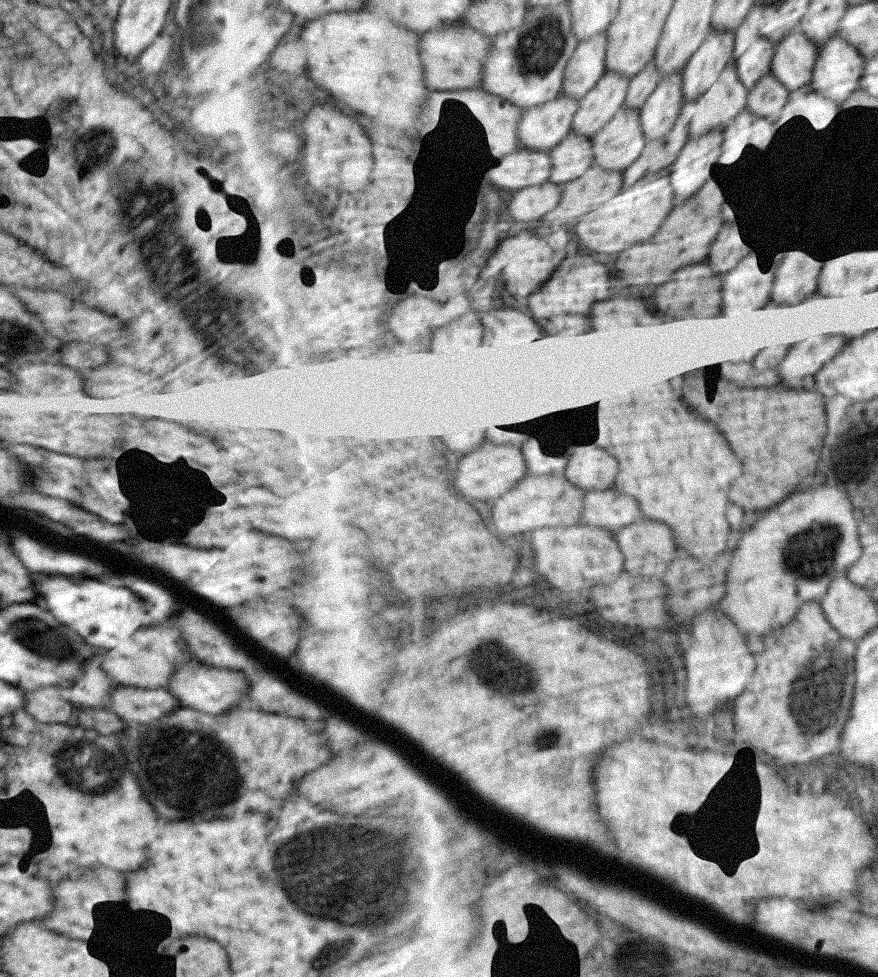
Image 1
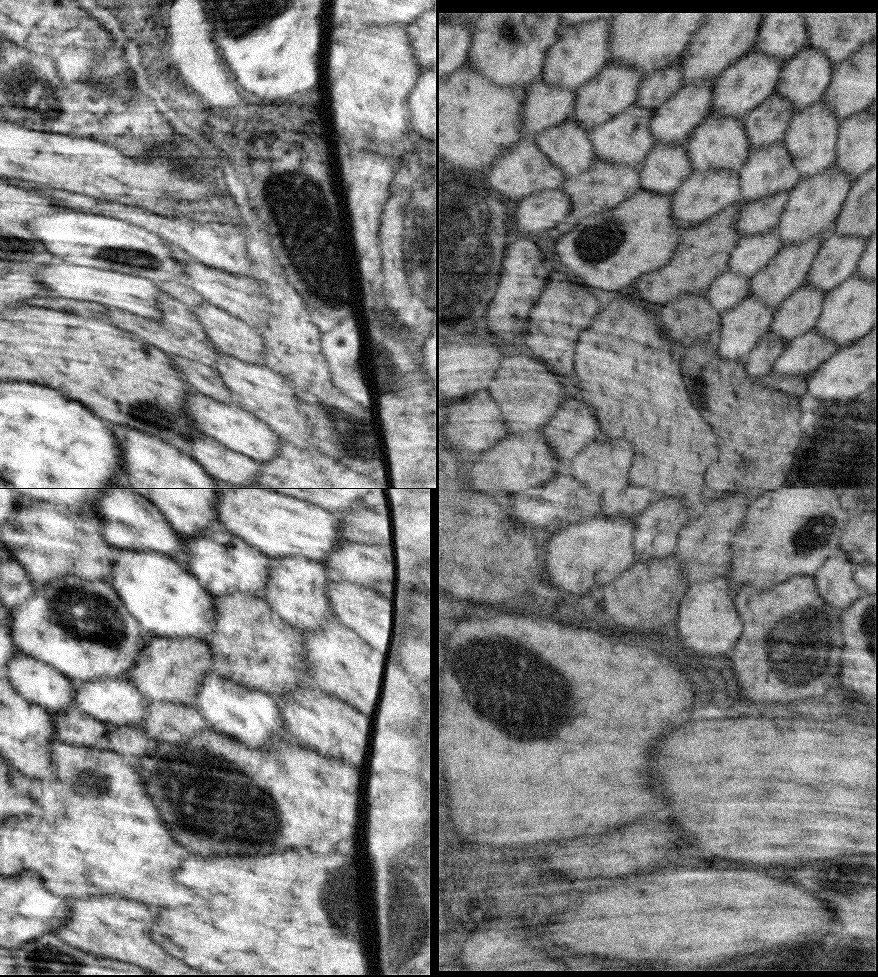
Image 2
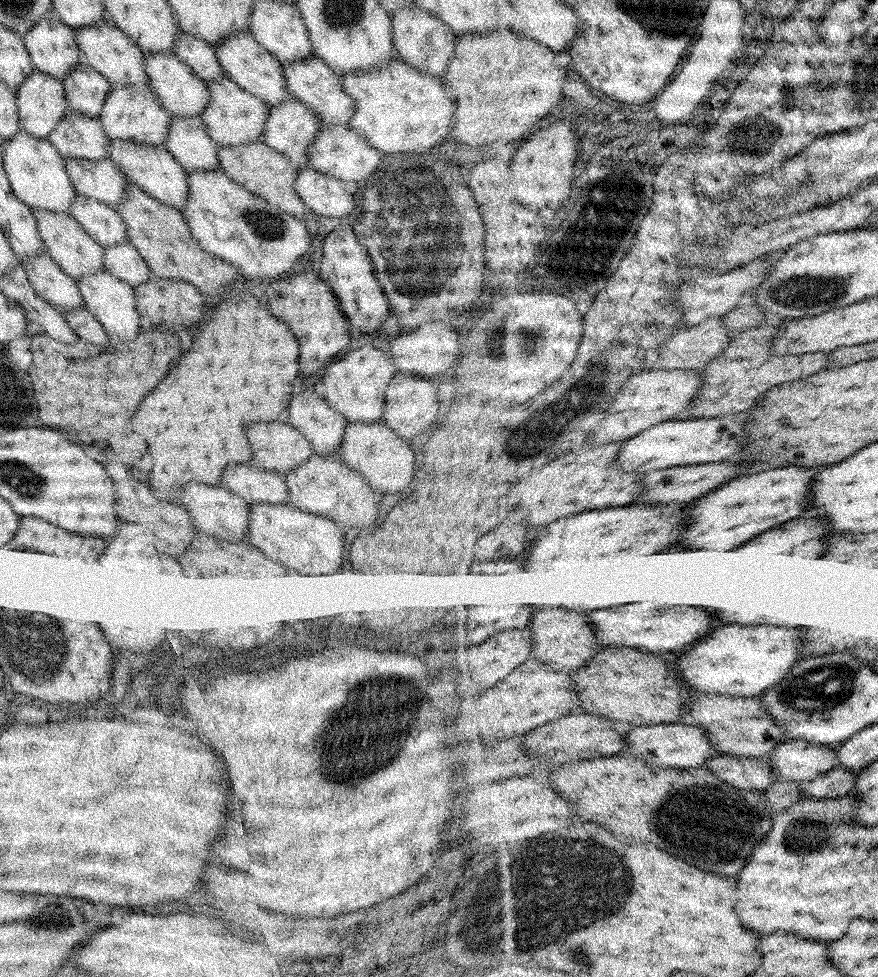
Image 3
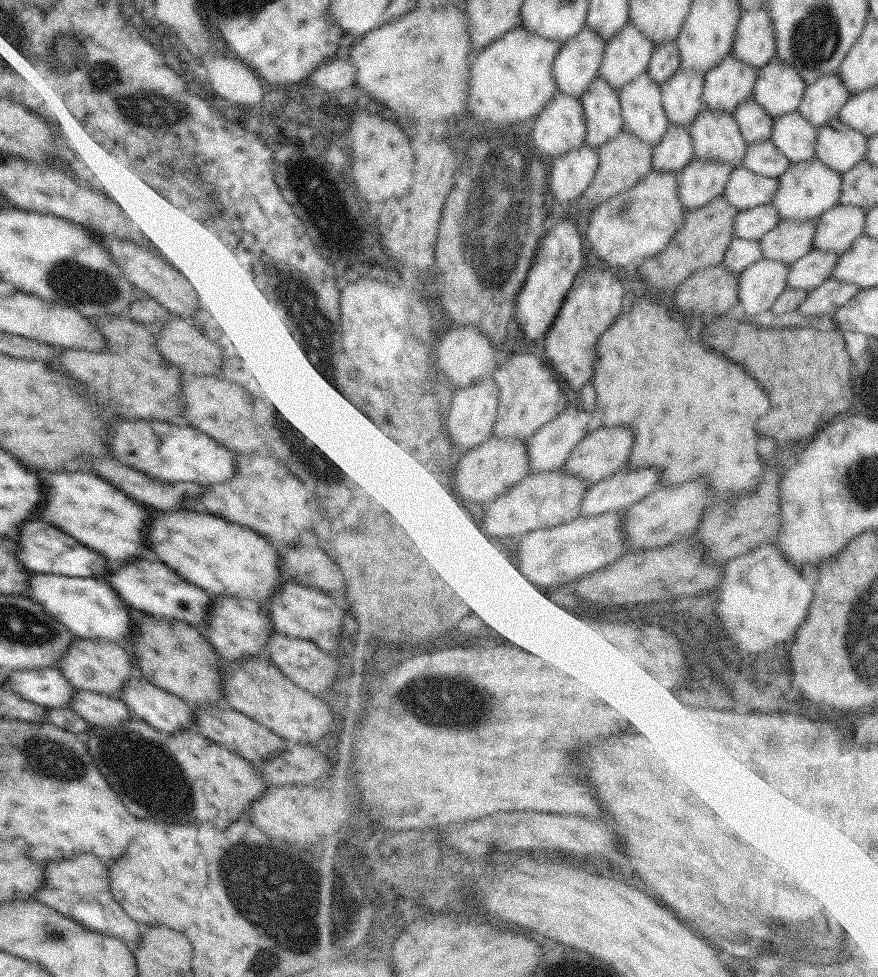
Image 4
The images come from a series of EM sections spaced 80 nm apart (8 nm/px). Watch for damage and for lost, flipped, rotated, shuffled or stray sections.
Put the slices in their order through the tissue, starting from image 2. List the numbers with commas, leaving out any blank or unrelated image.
2, 3, 4, 1

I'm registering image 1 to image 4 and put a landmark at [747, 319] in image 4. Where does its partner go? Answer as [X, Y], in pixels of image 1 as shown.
[734, 365]

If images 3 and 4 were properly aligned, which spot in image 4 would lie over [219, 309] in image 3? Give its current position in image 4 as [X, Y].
[669, 292]

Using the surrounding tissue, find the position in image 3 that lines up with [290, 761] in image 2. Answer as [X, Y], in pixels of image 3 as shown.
[615, 775]

